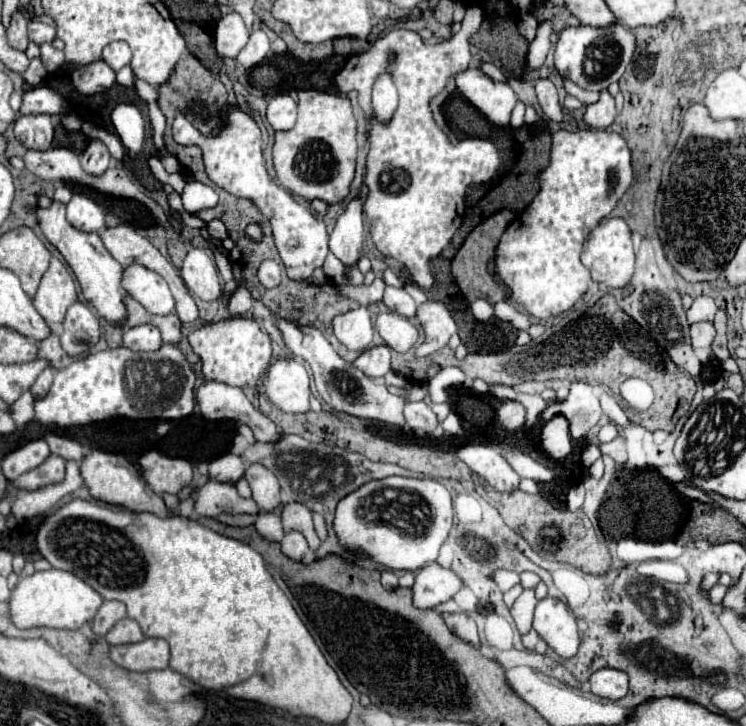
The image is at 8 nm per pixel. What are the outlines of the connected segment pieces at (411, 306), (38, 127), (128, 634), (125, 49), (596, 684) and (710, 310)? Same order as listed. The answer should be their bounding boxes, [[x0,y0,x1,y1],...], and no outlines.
[[382,286,416,318],[14,114,54,150],[106,618,146,644],[102,42,132,70],[590,668,628,700],[686,296,716,324]]

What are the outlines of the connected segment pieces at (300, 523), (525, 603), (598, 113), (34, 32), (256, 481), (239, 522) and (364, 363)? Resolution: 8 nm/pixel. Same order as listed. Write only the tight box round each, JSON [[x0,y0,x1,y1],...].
[[282,502,320,550],[510,590,538,634],[584,90,616,128],[28,20,56,44],[244,464,282,512],[218,514,256,526],[354,346,390,378]]

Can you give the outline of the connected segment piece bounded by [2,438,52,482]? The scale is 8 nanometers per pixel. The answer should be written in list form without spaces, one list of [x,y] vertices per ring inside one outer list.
[[[44,438],[40,440],[34,440],[34,442],[28,442],[26,446],[22,446],[20,450],[14,450],[12,454],[8,454],[4,460],[2,460],[2,470],[4,470],[4,476],[12,482],[16,480],[20,474],[40,466],[48,456],[50,456],[50,448],[46,444]]]

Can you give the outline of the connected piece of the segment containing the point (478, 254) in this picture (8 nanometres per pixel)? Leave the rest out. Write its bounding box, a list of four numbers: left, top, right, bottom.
[452,210,514,304]

